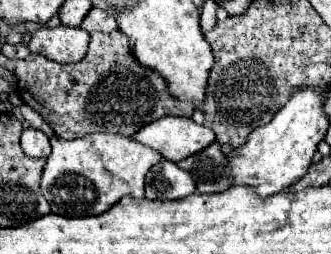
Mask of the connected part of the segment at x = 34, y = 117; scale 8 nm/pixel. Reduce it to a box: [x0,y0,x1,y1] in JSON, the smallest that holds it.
[21,104,53,136]

